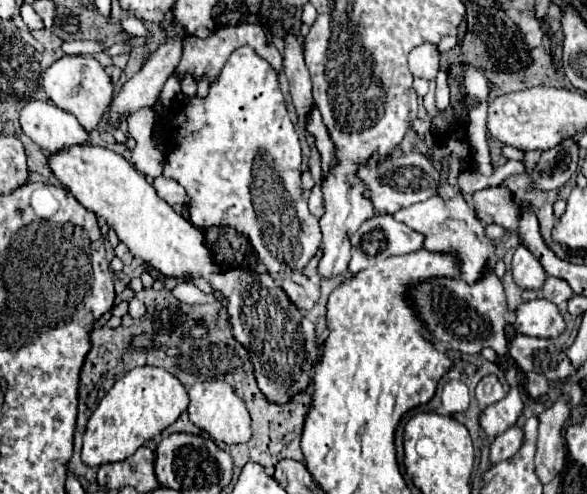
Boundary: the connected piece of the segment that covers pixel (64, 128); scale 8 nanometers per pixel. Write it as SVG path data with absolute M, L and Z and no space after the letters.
M50 101L26 103L20 113L20 125L24 133L50 155L88 143L88 133L74 115L54 107Z

